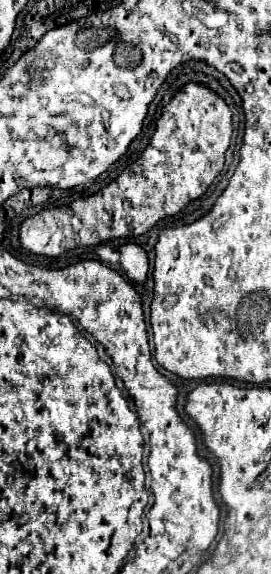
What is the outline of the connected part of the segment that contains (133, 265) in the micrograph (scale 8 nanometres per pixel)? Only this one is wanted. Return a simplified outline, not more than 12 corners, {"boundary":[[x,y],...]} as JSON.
{"boundary":[[122,245],[120,263],[134,283],[144,283],[148,257],[140,245]]}

